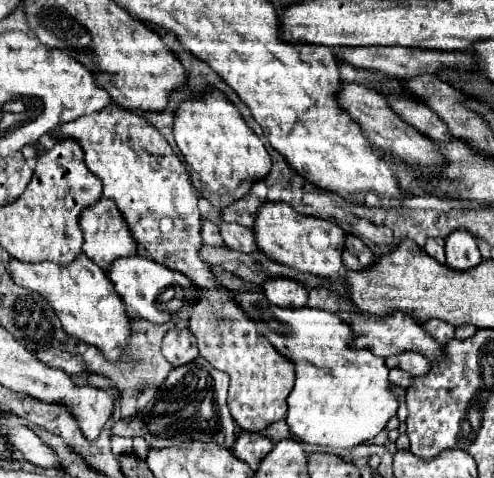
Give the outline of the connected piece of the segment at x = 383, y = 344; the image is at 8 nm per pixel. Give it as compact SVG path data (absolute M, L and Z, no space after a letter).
M340 311L340 317L348 321L352 331L356 333L356 347L368 347L372 353L378 357L392 357L400 355L404 351L414 351L424 355L428 361L442 361L444 359L444 345L440 345L418 321L414 321L408 313L394 313L390 317L370 317L370 315L360 315L360 313L350 313L350 311Z

